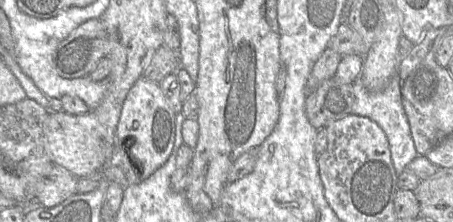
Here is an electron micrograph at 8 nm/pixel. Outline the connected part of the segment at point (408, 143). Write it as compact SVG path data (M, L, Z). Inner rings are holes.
M396 74L391 79L388 86L379 92L370 92L362 82L361 75L353 84L354 103L351 113L359 116L368 117L375 121L385 132L390 150L391 158L397 175L404 172L407 165L419 154L415 148L415 143L411 134L409 120L405 112L400 86L400 75Z

